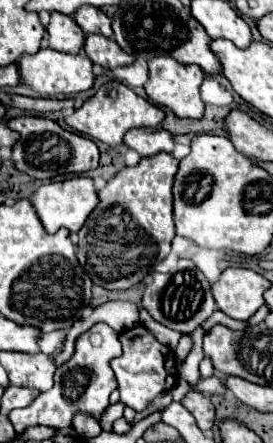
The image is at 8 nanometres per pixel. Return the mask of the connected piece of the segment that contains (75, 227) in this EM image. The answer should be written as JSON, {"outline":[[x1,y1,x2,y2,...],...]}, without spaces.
{"outline":[[69,177,65,181,57,181,57,183,45,183,31,197,35,213,47,233,55,233,61,227,77,233,83,227,85,219,89,217,91,209,95,209,97,201,99,201,97,191,89,177]]}

